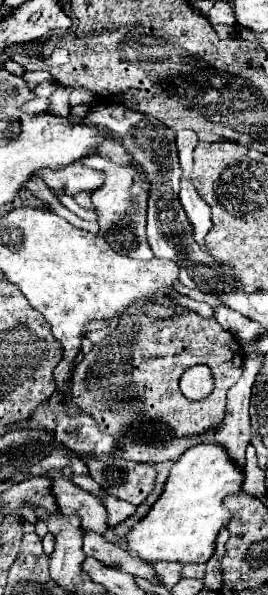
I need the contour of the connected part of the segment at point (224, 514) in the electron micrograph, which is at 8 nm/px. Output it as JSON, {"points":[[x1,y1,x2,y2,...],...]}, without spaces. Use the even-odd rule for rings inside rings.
{"points":[[198,443,198,445,192,445,172,465,172,471,170,471,170,477,166,481,164,493,160,495,160,499,156,501,152,511,138,525,134,525,132,531,128,533,128,551,138,555,138,557,142,557,142,559,146,559,148,563,156,563,156,561,180,561,182,565,206,563,212,557,212,553,214,553,218,533,232,519,232,515,222,505,224,497,234,495,234,493,242,493,244,491,242,485,244,485,244,473,232,461,232,457,224,449,224,445,220,445,220,443]]}

